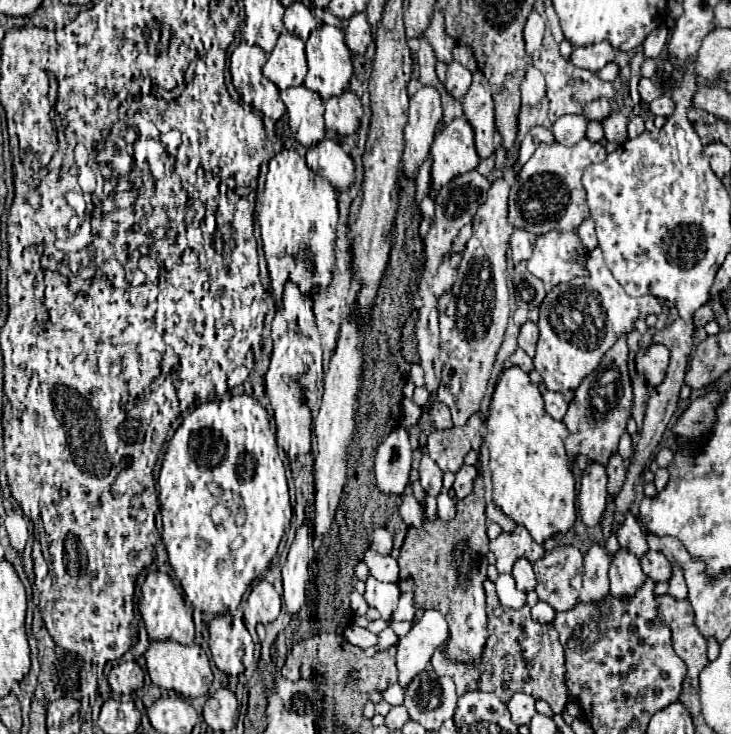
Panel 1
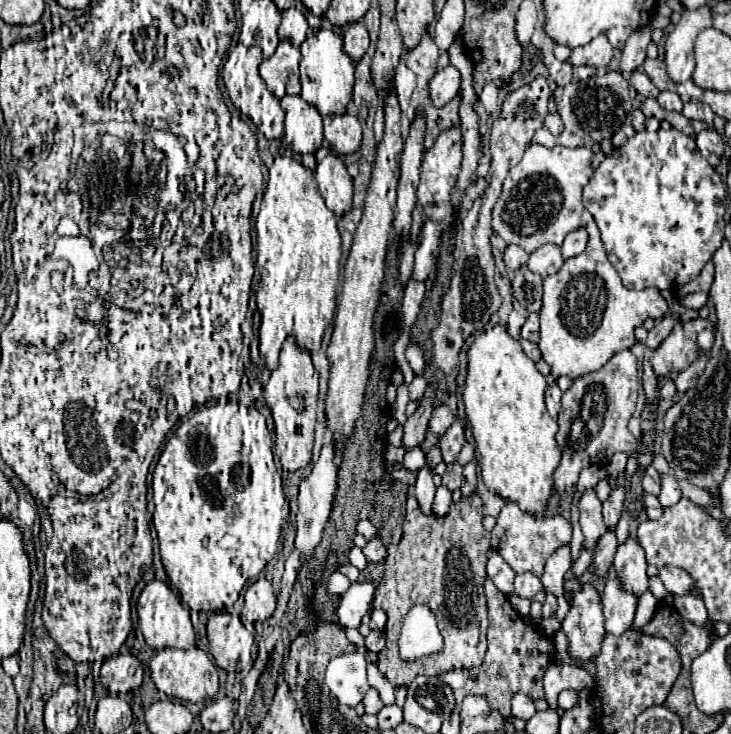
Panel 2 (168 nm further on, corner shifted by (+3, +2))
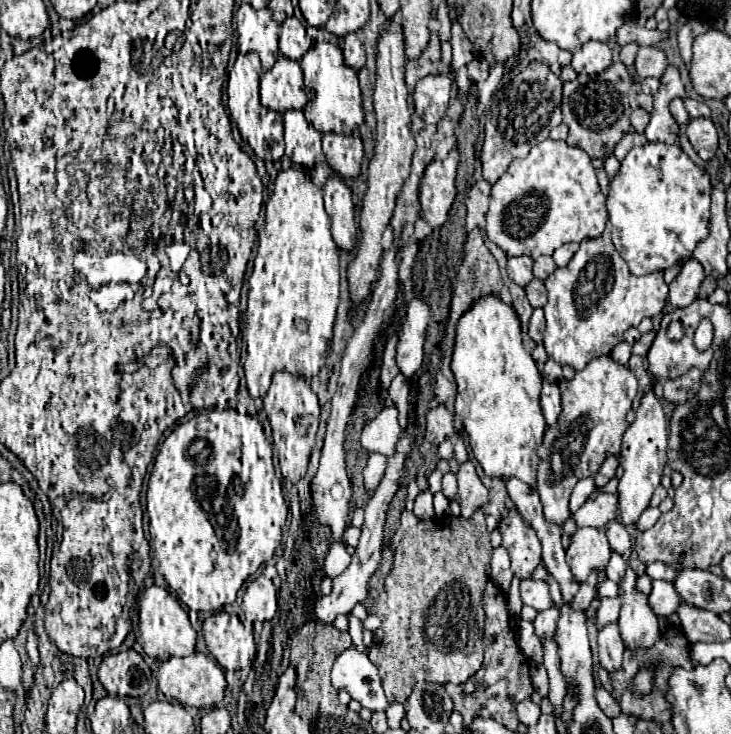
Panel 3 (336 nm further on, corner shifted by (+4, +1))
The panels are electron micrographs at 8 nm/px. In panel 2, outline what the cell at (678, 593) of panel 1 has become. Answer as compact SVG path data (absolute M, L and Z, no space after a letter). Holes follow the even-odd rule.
M686 593L686 595L676 595L674 597L674 609L678 609L678 613L682 617L686 617L688 621L696 623L696 625L704 625L708 623L708 613L706 613L706 607L704 607L704 601L692 593Z

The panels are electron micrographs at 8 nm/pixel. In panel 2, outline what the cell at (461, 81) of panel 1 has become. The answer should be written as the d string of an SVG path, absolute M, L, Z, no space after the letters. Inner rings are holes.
M448 65L438 71L430 81L430 97L436 107L446 105L460 93L460 73L456 67Z

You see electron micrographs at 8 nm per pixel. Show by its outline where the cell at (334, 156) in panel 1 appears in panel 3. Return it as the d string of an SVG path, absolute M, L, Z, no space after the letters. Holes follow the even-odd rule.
M331 176L323 188L325 210L331 218L333 240L339 250L351 252L357 244L357 228L355 228L355 210L351 202L351 190L339 176Z

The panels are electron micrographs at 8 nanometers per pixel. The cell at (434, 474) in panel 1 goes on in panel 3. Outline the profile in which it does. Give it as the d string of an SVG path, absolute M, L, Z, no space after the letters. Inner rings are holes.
M427 490L427 492L421 492L415 500L415 510L413 514L421 520L431 520L435 518L435 512L433 512L433 494Z

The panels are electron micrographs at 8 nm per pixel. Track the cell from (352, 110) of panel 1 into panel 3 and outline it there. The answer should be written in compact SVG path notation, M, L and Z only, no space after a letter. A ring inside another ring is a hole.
M323 134L323 154L331 170L343 178L357 178L361 174L363 144L359 134Z

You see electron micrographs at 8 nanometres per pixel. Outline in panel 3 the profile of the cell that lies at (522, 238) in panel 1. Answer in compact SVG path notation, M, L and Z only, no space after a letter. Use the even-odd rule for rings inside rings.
M517 256L517 258L509 258L509 264L507 264L507 274L509 278L519 284L519 286L527 286L531 280L533 280L533 272L531 272L531 266L533 266L533 260L529 256Z

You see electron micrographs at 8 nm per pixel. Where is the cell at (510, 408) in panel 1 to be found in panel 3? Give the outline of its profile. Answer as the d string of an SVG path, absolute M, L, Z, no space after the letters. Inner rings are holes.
M493 294L477 298L471 304L471 308L457 320L451 370L457 382L455 414L457 418L461 418L463 428L469 436L469 446L473 450L473 456L483 466L485 474L499 476L499 478L517 476L529 486L535 486L537 484L535 474L537 474L537 464L539 464L539 456L535 450L541 444L545 428L547 428L545 418L541 414L541 406L539 406L543 380L541 380L541 374L537 372L535 360L523 348L517 312Z

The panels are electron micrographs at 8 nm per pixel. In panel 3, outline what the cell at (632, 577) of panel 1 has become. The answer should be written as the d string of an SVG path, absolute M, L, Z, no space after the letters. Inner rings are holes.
M613 622L613 624L605 626L599 632L599 660L601 660L601 666L607 672L621 670L623 652L625 652L625 646L621 642L621 634L619 634L619 628L617 628L617 622Z

